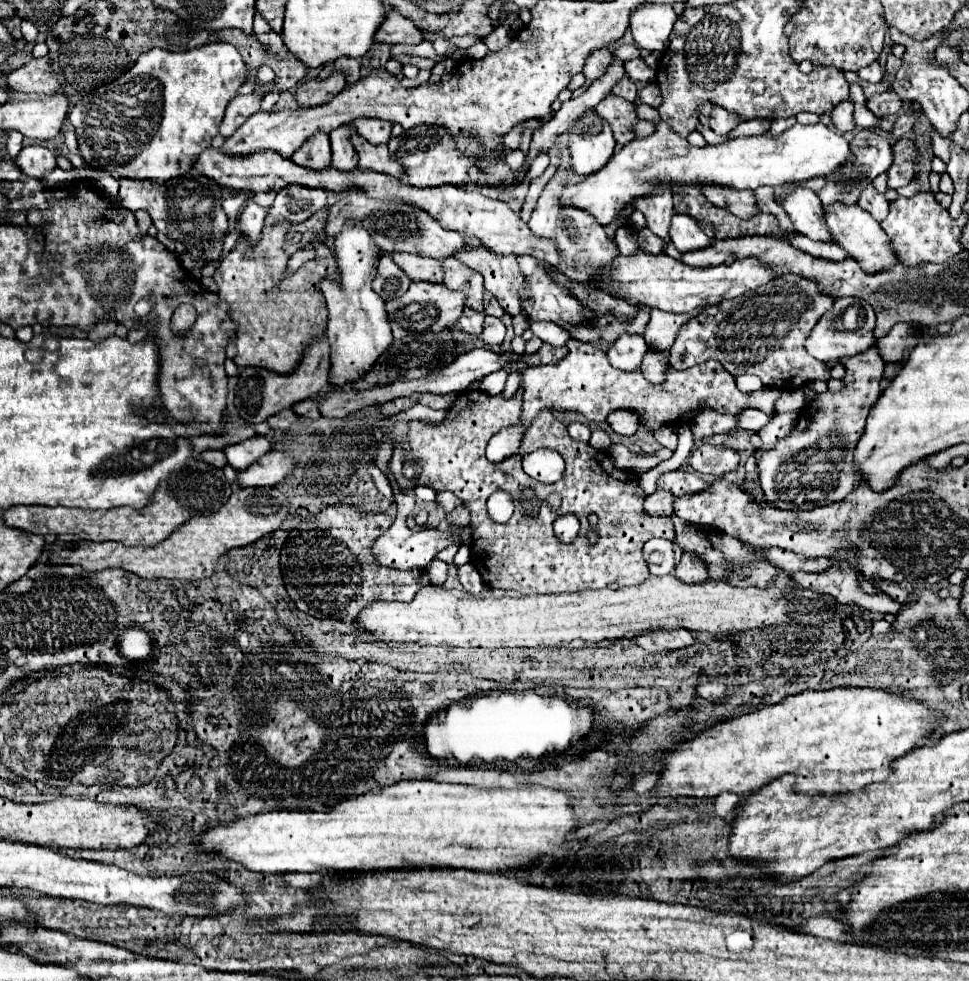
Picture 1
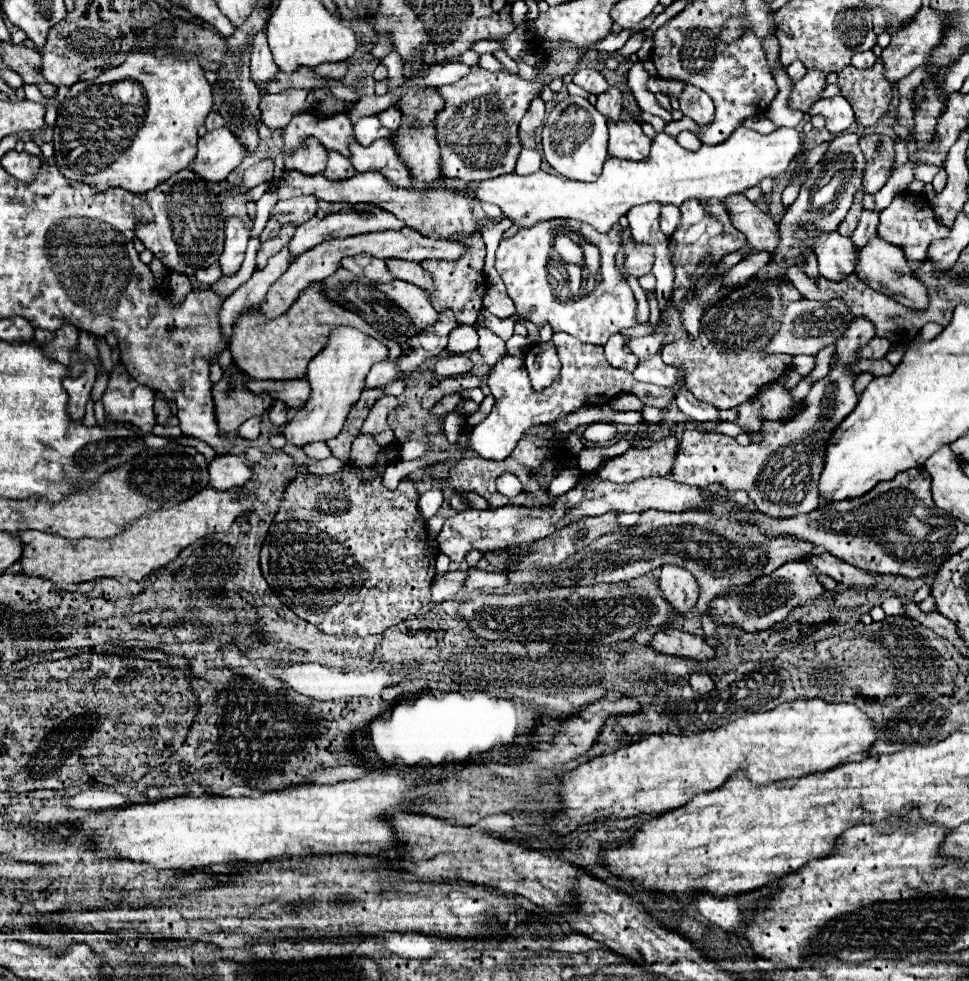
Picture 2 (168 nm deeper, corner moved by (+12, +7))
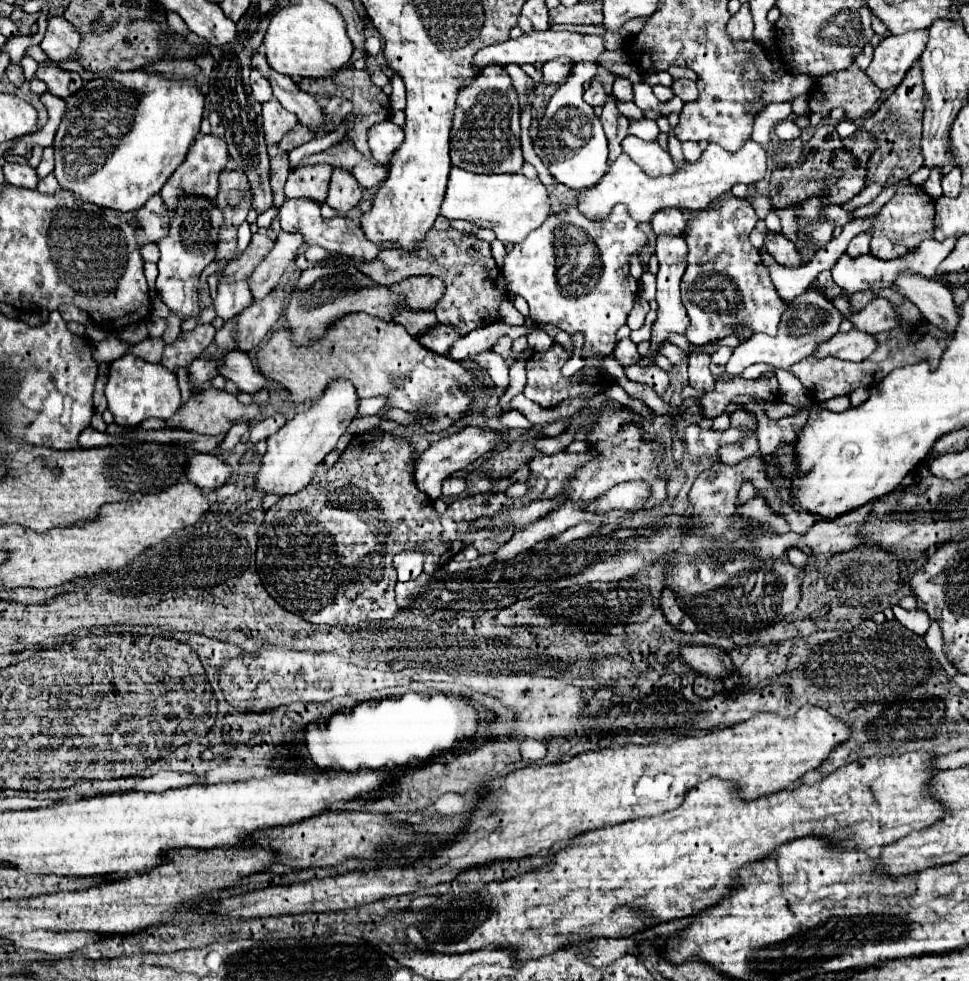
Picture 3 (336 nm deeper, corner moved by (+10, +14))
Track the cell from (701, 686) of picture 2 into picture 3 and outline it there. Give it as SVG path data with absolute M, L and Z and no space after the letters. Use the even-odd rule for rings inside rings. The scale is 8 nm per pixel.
M696 677L694 679L694 693L698 695L698 697L702 697L702 699L710 699L710 697L714 697L716 693L720 693L724 687L722 687L722 683L718 683L718 681L706 681L706 677Z

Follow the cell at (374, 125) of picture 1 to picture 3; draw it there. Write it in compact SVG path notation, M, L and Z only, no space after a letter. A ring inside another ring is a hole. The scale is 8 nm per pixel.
M390 119L380 125L374 125L368 131L368 143L372 149L372 157L376 159L376 163L386 165L386 167L390 167L390 159L394 151L402 145L402 141L404 141L404 131L398 125L394 125Z

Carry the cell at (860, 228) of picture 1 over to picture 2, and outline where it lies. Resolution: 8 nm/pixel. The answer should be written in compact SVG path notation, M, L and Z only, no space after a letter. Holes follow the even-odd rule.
M872 236L866 246L854 248L854 252L856 252L856 276L860 276L866 284L870 284L872 288L882 288L882 292L890 292L894 300L906 304L908 308L926 308L926 288L922 288L922 284L918 284L914 276L910 276L912 268L904 258L902 248L882 240L880 236Z

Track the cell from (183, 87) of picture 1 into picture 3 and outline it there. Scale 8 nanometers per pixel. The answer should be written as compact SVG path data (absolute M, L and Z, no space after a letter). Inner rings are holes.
M116 71L112 77L88 81L76 95L66 99L66 113L54 139L54 175L62 189L84 203L122 213L138 211L156 195L176 167L184 161L194 137L200 131L204 95L190 81L166 81L146 71Z

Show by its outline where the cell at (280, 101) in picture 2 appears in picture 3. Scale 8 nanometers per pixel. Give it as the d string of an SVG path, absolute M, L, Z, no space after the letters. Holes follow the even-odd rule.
M276 99L262 105L262 121L264 121L264 139L266 145L278 145L280 139L294 129L298 123L298 117L294 113L288 113Z

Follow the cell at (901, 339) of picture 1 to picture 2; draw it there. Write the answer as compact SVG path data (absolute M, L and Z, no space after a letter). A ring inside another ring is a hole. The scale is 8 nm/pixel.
M874 336L870 340L870 344L866 344L866 348L862 348L860 356L862 358L884 358L888 354L888 350L890 350L890 342Z

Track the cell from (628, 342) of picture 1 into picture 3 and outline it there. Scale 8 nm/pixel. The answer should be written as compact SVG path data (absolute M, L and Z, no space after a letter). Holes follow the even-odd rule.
M628 337L622 339L616 349L614 349L614 357L620 361L620 365L632 365L632 363L638 363L640 361L640 355L638 355L638 349L636 349L636 343L632 343Z

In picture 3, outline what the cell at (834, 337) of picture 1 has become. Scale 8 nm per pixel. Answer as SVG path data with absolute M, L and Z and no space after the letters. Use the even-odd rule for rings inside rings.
M808 289L784 311L784 317L780 321L780 333L776 337L756 333L732 349L732 357L728 361L728 373L742 375L742 371L754 363L768 363L772 367L786 369L796 361L812 355L816 343L826 341L826 337L832 337L838 331L840 321L842 313L832 305L832 301L826 299L822 293Z

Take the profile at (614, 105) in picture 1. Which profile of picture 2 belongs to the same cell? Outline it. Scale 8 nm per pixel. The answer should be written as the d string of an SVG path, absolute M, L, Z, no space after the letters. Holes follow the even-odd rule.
M622 110L616 122L608 120L608 128L610 128L610 140L608 140L610 156L628 160L644 160L648 156L650 138L642 134L640 124L632 118L630 112Z

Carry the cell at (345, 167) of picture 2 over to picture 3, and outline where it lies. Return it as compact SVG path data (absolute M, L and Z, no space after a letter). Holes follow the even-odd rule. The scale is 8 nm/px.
M334 169L326 203L340 213L348 213L352 207L360 203L360 199L362 199L362 189L358 181L350 173L344 173L344 169Z

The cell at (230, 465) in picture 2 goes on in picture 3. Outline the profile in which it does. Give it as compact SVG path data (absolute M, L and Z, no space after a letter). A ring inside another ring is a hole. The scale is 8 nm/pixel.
M196 453L192 457L192 461L188 461L186 471L188 471L186 475L188 475L190 483L194 483L196 487L200 487L204 491L212 491L226 483L232 467L226 465L224 461L220 461L216 455Z

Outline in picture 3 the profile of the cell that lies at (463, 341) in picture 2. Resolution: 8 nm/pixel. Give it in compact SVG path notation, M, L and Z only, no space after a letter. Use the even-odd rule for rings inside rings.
M440 323L418 337L420 345L424 345L426 349L430 349L438 355L448 355L450 345L458 339L460 339L460 333L454 327L446 327L446 325L440 325Z

